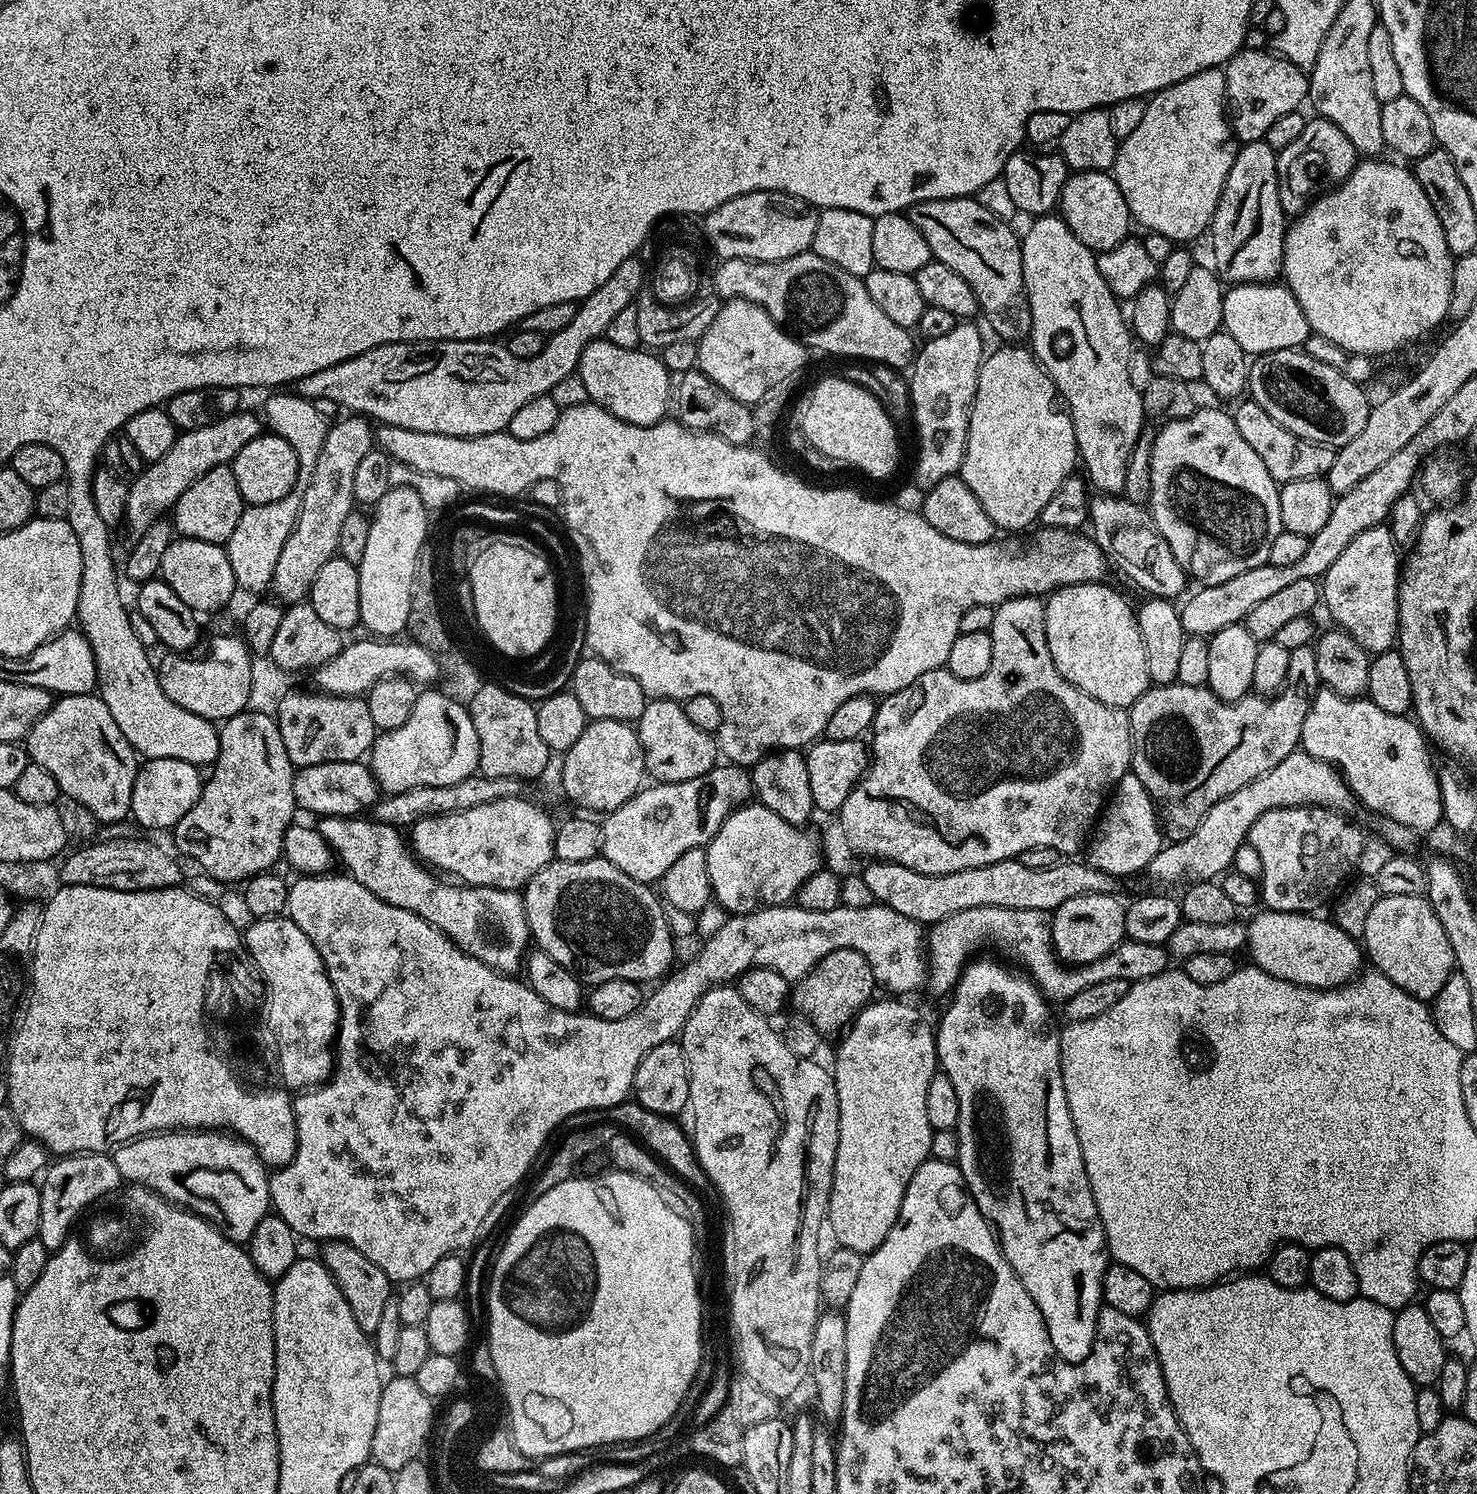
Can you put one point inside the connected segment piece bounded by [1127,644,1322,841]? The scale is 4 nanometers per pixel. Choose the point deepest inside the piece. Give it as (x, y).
(1190, 749)

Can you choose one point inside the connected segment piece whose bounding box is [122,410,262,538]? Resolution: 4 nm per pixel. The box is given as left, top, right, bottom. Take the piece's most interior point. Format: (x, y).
(152, 496)

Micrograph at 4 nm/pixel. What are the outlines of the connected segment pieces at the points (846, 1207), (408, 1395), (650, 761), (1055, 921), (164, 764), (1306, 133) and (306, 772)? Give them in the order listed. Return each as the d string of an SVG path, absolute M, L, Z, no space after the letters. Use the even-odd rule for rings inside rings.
M888 998L892 1000L873 999L864 1005L857 1012L851 1024L843 1033L840 1045L836 1048L836 1065L831 1065L830 1071L832 1079L836 1082L836 1093L838 1094L838 1114L840 1115L840 1125L838 1126L838 1150L836 1151L836 1161L834 1162L834 1174L832 1175L832 1196L828 1199L828 1210L826 1213L826 1224L832 1227L832 1236L835 1243L842 1248L849 1248L861 1254L867 1254L882 1246L886 1242L886 1234L894 1226L898 1218L898 1210L902 1206L902 1198L906 1194L906 1186L910 1186L910 1178L918 1166L922 1166L924 1160L929 1159L932 1154L932 1127L930 1118L926 1118L926 1089L930 1087L930 1078L938 1071L938 1061L936 1059L936 1038L933 1025L927 1024L920 1017L920 1012L916 1008L911 1008L908 1004L903 1004L903 999Z
M411 1376L391 1377L392 1381L385 1383L380 1389L378 1402L378 1426L374 1426L374 1442L372 1443L371 1459L380 1464L387 1472L396 1473L406 1466L406 1462L417 1459L421 1455L424 1443L432 1432L432 1404L433 1397L428 1396L418 1387L418 1382Z
M649 699L635 730L644 751L644 767L653 781L662 784L690 782L690 778L706 774L718 763L717 737L706 730L698 730L698 726L690 722L681 701Z
M1110 892L1078 894L1078 898L1066 898L1066 902L1051 913L1052 945L1061 962L1069 966L1098 962L1098 958L1110 954L1114 946L1125 939L1125 905L1119 904L1116 898Z
M154 758L153 760L145 759L137 767L136 777L134 778L134 794L132 795L131 819L137 820L144 828L165 828L171 830L176 827L178 822L182 822L194 802L198 802L200 789L202 787L201 769L190 762L182 762L178 758Z
M1323 118L1307 121L1301 136L1290 142L1277 155L1278 178L1280 179L1280 201L1285 217L1295 218L1316 199L1317 196L1342 183L1358 163L1356 147L1334 126L1334 122Z
M359 760L350 762L322 762L318 766L306 766L295 769L294 798L297 809L313 812L316 818L322 816L360 816L364 811L371 809L377 800L381 799L382 793L376 779L372 777L371 767Z

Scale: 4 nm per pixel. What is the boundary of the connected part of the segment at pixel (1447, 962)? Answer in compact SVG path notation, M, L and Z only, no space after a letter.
M1410 894L1381 895L1366 918L1362 948L1372 959L1371 967L1386 974L1394 986L1406 990L1414 998L1431 1002L1438 990L1454 971L1454 954L1450 950L1450 938L1438 922L1438 914L1424 896Z

